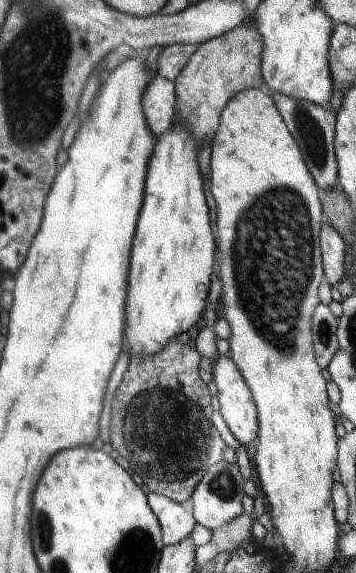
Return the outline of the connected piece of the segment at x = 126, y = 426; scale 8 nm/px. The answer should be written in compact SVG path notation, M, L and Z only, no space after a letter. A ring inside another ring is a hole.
M178 340L166 344L166 348L154 356L142 358L131 356L129 366L124 373L118 390L114 392L110 415L110 448L129 462L129 468L146 484L149 490L168 496L174 502L182 503L193 496L197 484L213 464L220 463L226 444L220 438L220 432L210 422L212 404L208 386L200 378L200 354L197 350L180 344Z

